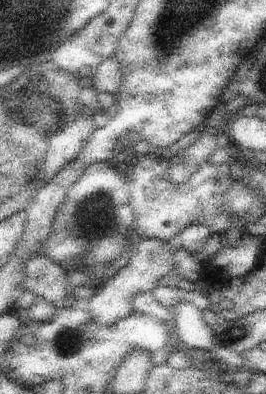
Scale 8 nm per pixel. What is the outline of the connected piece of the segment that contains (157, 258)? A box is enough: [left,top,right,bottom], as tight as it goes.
[85,237,176,327]

